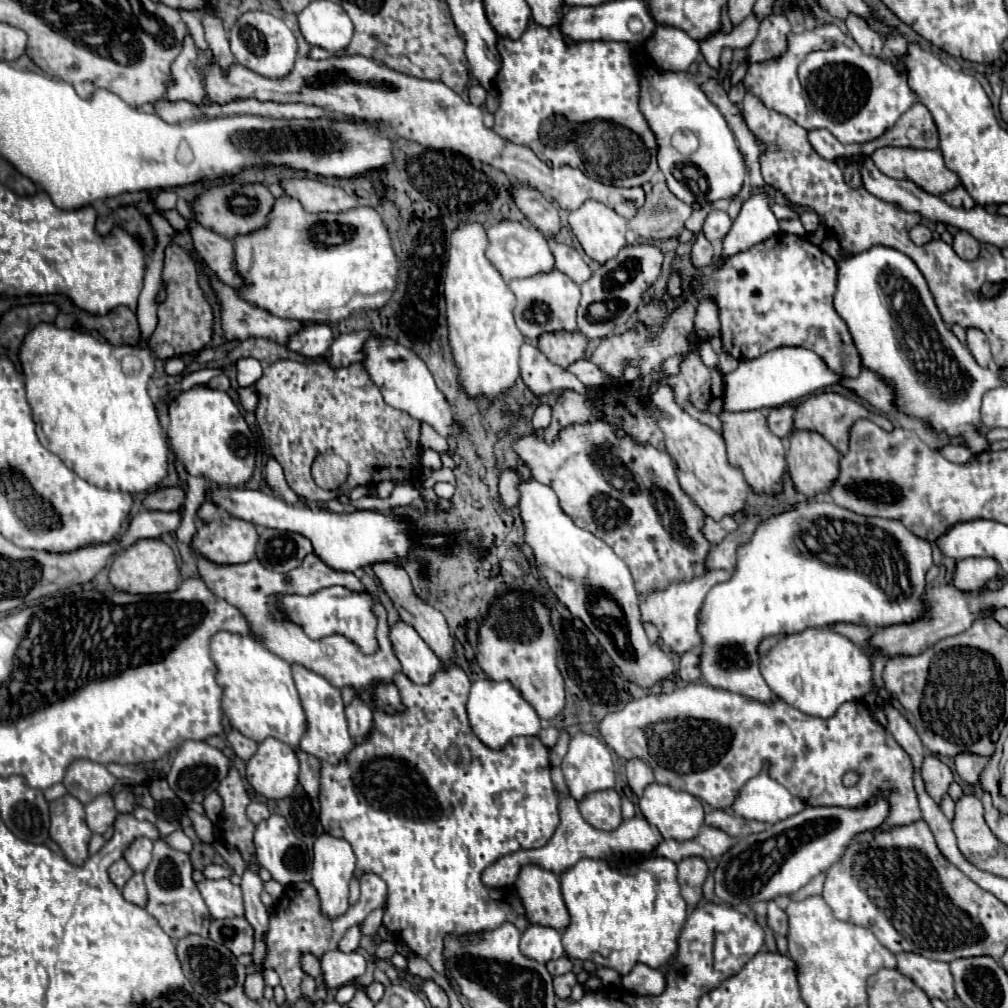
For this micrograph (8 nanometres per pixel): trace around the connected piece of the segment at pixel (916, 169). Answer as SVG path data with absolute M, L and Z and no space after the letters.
M882 147L874 151L872 161L884 175L894 179L914 181L920 189L924 189L930 195L944 195L946 191L952 191L954 187L960 185L960 179L956 177L956 173L944 167L942 153L938 149L932 151L932 149L910 149L910 147Z

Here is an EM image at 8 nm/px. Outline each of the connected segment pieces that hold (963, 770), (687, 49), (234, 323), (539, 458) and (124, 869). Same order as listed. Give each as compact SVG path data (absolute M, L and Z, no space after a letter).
M960 753L954 757L956 761L956 773L970 785L982 785L984 787L983 779L980 775L986 765L988 765L988 757L980 757L980 755L970 755L970 753Z
M658 25L646 43L652 59L664 69L688 69L700 55L700 43L686 31L670 25Z
M218 279L212 283L212 287L222 305L222 327L228 341L266 337L276 343L286 343L288 337L302 327L298 321L280 319L260 307L246 303L232 287L224 285Z
M590 421L588 425L572 425L560 433L560 437L548 445L536 435L518 439L514 445L518 457L532 469L532 477L556 491L562 511L582 529L608 543L614 553L626 561L640 595L666 589L670 583L692 581L708 571L710 541L704 537L704 513L696 503L680 489L674 463L668 453L654 449L652 445L636 445L630 437L618 439L614 427L604 421Z
M118 859L116 863L112 863L110 869L108 869L108 873L110 873L112 883L114 883L118 889L122 889L122 885L134 875L134 871L132 871L132 867L126 863L126 859Z

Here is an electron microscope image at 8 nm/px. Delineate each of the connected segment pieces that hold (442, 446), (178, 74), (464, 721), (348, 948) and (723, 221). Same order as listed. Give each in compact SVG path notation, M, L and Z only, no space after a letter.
M420 423L420 447L422 449L434 449L438 453L446 453L448 445L442 435L438 435L428 423Z
M186 35L184 49L178 55L178 59L172 63L172 77L174 77L174 85L166 93L170 101L178 101L178 99L196 101L196 103L206 101L206 93L198 73L198 49L192 35Z
M450 665L448 669L440 669L436 673L436 677L432 679L432 683L428 683L428 685L416 685L404 673L398 673L396 685L400 689L406 711L396 713L396 715L386 715L382 711L374 711L374 731L370 733L366 743L356 745L352 749L352 753L336 767L322 761L320 821L322 821L324 833L328 833L332 837L346 839L352 845L352 849L356 853L356 871L354 871L356 879L360 879L364 873L374 873L388 885L388 899L384 905L384 927L394 935L394 941L402 941L414 955L426 959L436 973L444 973L442 951L444 951L444 937L446 935L462 937L468 933L484 933L484 931L492 931L492 929L500 927L502 923L512 923L512 925L516 925L518 931L528 929L528 917L526 917L526 911L524 911L524 905L522 905L518 893L514 893L512 889L504 891L504 889L486 887L482 883L482 873L486 867L490 867L494 861L498 861L500 857L504 857L508 853L514 853L518 849L544 847L550 841L550 837L554 835L556 827L560 825L560 809L558 809L560 795L550 779L550 767L552 767L550 749L538 737L514 737L504 749L492 751L474 735L474 731L468 723L468 715L466 715L470 681L460 667Z
M358 925L352 927L352 929L348 929L348 933L340 939L338 949L344 951L344 953L352 953L352 951L356 951L356 949L358 949L358 941L360 941L360 937L362 937L362 931L360 931Z
M714 209L706 217L702 231L710 243L720 243L726 237L726 233L730 231L730 227L732 227L732 219L728 217L728 213Z

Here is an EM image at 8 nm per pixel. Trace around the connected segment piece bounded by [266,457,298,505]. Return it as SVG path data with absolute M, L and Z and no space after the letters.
M270 457L268 463L266 463L266 481L268 481L268 485L270 485L284 501L288 501L288 503L292 503L292 505L298 503L298 495L296 495L292 489L288 489L288 483L284 481L282 467L280 467L280 463L278 463L274 457Z

